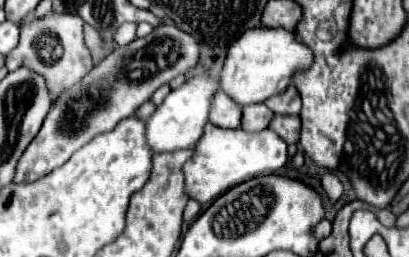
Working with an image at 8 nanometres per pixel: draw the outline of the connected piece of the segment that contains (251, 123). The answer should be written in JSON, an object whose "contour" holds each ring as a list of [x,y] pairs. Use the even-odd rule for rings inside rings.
{"contour":[[[248,105],[242,109],[242,123],[240,127],[246,131],[262,131],[268,127],[268,123],[272,121],[274,113],[264,105]]]}

